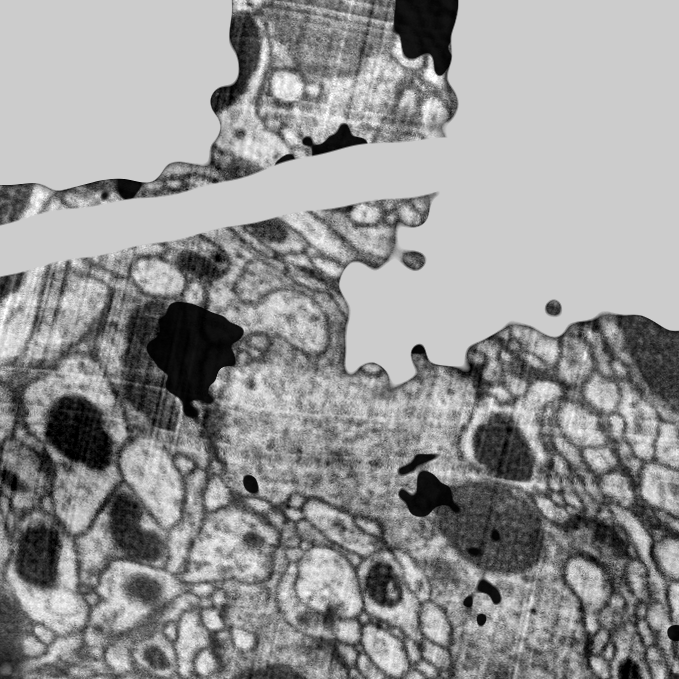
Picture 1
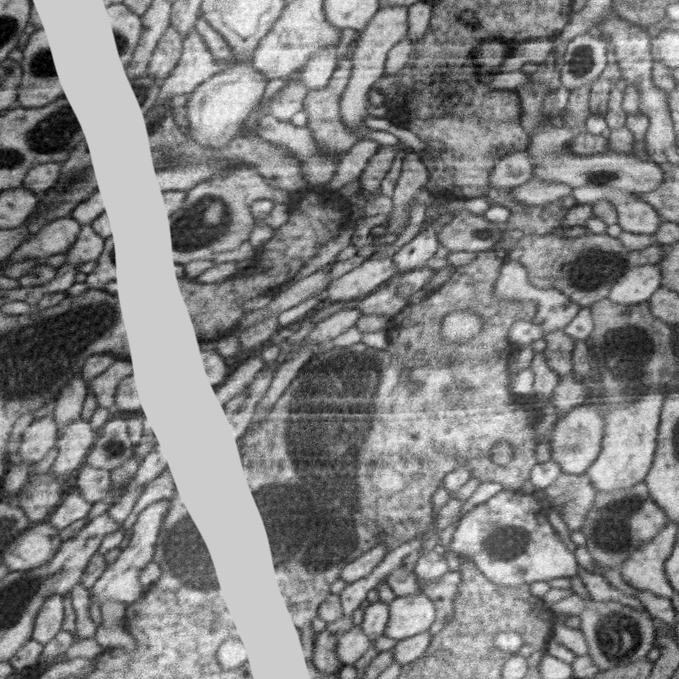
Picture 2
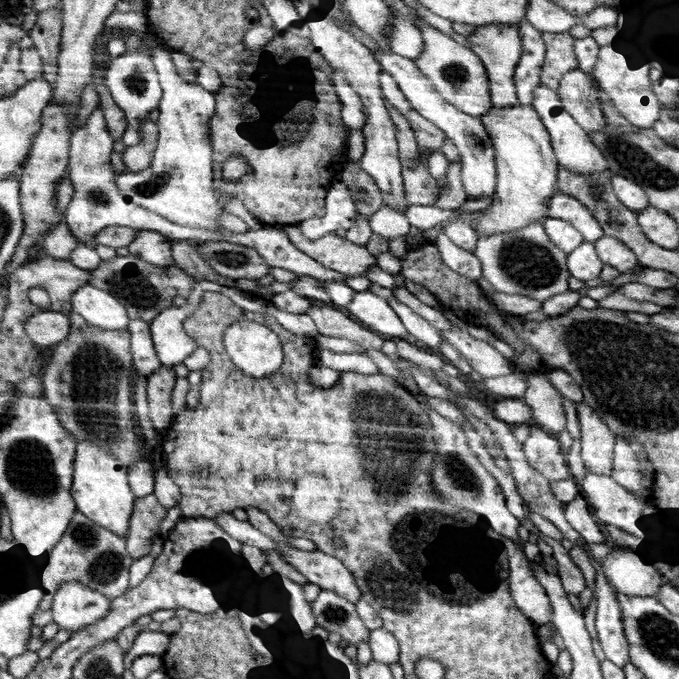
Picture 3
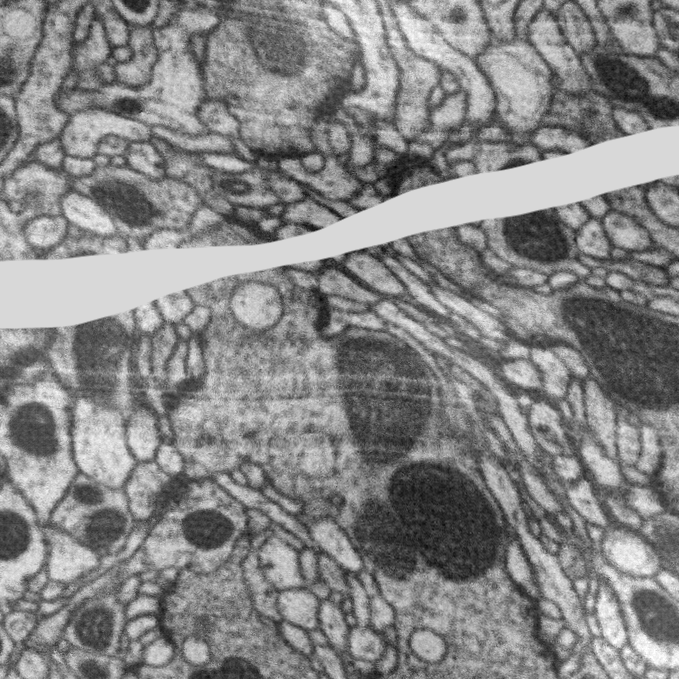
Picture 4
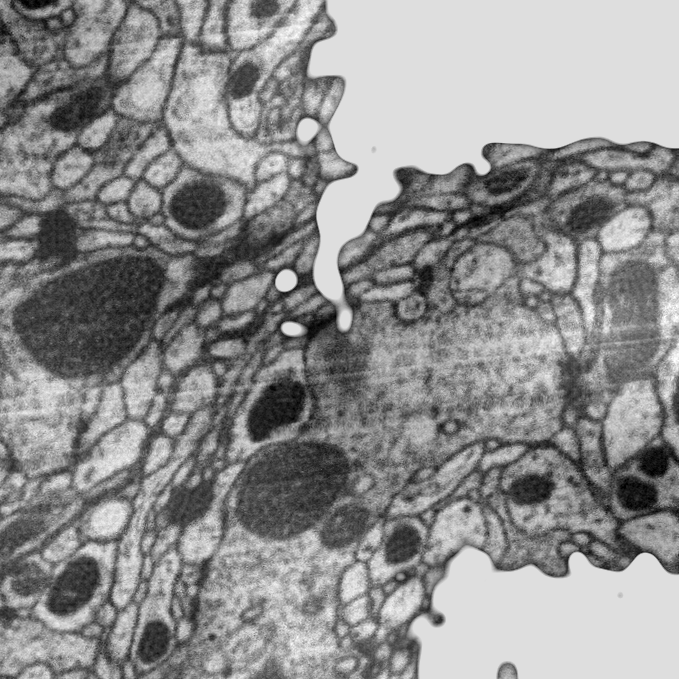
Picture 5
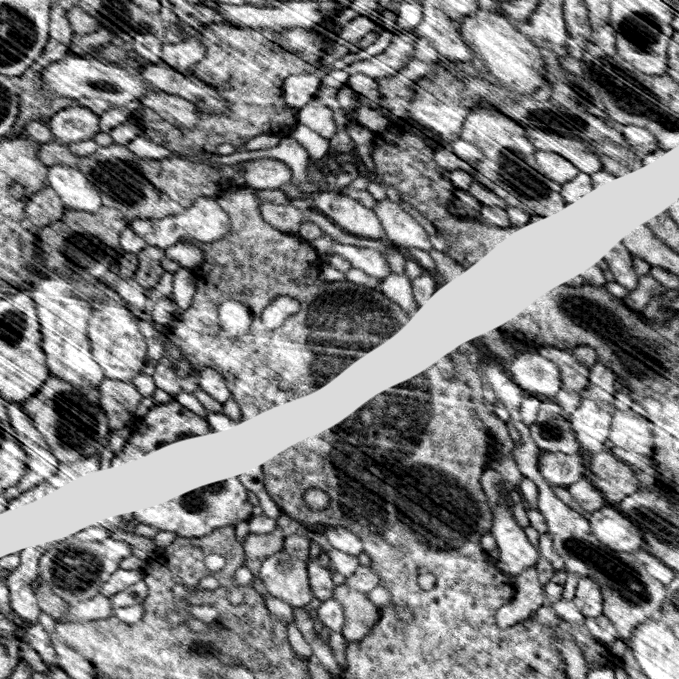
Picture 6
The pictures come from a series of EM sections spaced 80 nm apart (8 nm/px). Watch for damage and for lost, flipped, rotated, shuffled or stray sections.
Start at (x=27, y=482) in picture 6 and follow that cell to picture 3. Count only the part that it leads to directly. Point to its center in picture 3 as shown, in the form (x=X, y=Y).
(x=75, y=606)

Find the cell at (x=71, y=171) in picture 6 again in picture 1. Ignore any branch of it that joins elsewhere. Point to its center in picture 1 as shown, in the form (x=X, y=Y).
(x=156, y=277)

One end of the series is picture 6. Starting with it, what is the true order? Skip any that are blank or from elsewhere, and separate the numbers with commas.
6, 2, 4, 3, 5, 1

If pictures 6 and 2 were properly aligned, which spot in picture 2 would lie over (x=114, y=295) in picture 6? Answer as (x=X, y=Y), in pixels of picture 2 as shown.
(x=588, y=385)

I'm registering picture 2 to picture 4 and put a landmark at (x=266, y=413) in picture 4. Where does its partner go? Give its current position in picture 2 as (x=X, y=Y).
(x=435, y=432)

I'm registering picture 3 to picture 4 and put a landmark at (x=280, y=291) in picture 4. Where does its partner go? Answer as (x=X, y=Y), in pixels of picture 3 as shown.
(x=279, y=335)

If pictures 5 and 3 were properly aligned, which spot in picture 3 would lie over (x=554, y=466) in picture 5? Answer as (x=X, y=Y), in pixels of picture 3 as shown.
(x=181, y=542)

